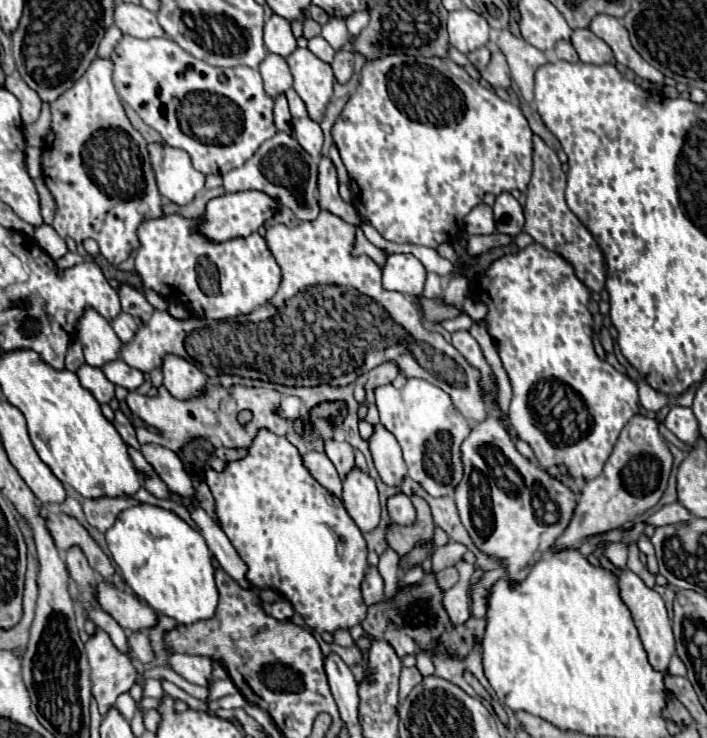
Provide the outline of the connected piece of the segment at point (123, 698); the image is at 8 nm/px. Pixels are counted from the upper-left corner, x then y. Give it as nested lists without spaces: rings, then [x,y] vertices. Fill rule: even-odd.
[[[121,694],[121,696],[117,698],[115,708],[121,712],[121,716],[123,716],[127,722],[133,720],[133,716],[135,716],[135,700],[133,700],[129,694]]]

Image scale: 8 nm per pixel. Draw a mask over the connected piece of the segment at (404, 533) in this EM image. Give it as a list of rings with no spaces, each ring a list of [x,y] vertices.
[[[415,496],[415,508],[417,508],[417,520],[415,524],[407,528],[389,528],[387,532],[387,542],[399,556],[407,556],[413,548],[423,546],[427,540],[433,538],[433,520],[431,512],[425,500]]]

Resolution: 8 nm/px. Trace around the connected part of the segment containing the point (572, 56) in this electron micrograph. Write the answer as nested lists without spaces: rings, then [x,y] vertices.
[[[559,42],[559,46],[555,46],[555,56],[559,60],[565,60],[565,62],[579,62],[579,56],[575,54],[575,48],[569,44],[569,42]]]

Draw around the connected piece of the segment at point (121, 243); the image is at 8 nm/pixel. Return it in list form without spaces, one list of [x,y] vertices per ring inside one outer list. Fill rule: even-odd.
[[[95,58],[87,74],[79,82],[75,82],[75,86],[67,90],[67,94],[61,94],[51,104],[51,116],[53,124],[51,132],[45,138],[41,168],[45,184],[57,202],[53,228],[61,238],[69,236],[77,244],[85,238],[93,238],[99,244],[99,252],[113,266],[119,266],[123,260],[127,260],[131,250],[139,248],[137,228],[141,226],[141,222],[149,218],[161,218],[163,204],[155,182],[155,172],[151,166],[151,156],[147,148],[149,144],[141,136],[141,132],[137,132],[131,126],[125,108],[115,92],[113,62],[107,58]]]

